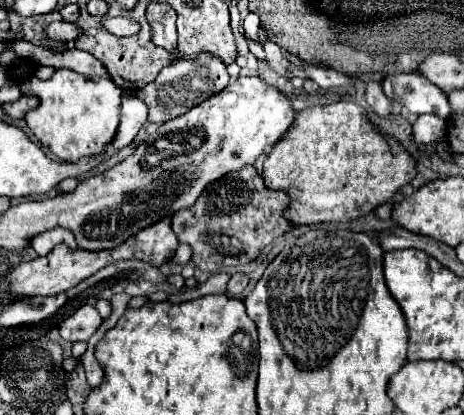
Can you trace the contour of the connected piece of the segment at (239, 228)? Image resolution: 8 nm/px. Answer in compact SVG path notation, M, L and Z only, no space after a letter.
M246 165L210 183L192 207L176 211L172 229L180 243L192 247L192 263L206 273L216 273L222 267L252 263L266 245L290 231L292 225L282 215L288 203L288 195L268 189L262 175L252 165Z

